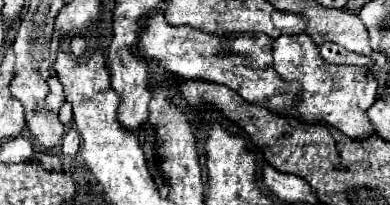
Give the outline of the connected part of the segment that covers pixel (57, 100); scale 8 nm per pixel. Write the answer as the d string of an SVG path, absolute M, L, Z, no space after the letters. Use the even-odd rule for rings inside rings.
M52 74L52 76L48 78L48 88L50 88L50 92L48 92L48 96L46 96L46 108L48 108L50 112L58 112L60 106L64 104L64 100L66 100L64 88L62 88L58 76Z

